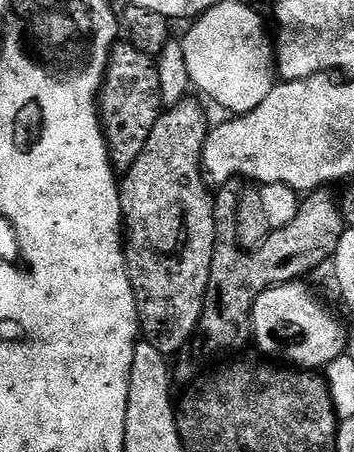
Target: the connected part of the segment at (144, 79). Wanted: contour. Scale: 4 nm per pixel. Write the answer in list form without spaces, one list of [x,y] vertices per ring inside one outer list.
[[[124,41],[116,42],[109,52],[102,89],[98,93],[98,114],[109,146],[110,161],[118,172],[124,173],[134,165],[162,112],[154,58],[135,51]]]

